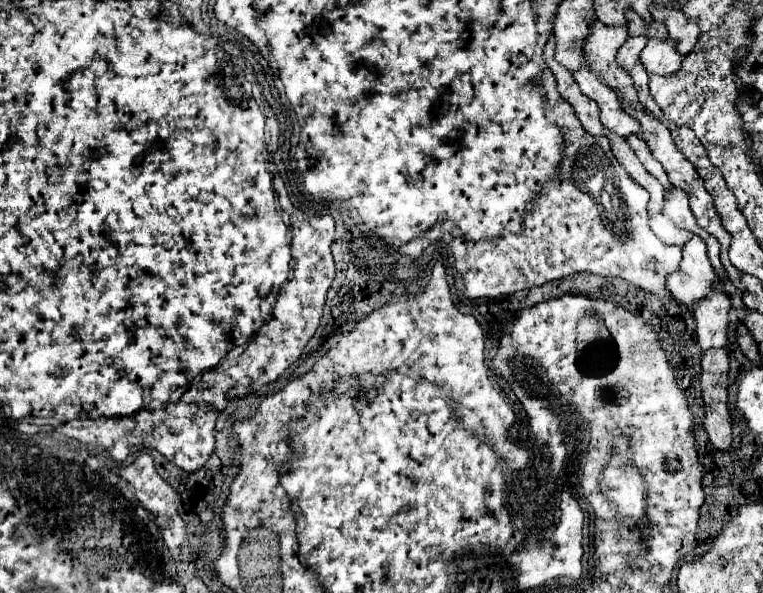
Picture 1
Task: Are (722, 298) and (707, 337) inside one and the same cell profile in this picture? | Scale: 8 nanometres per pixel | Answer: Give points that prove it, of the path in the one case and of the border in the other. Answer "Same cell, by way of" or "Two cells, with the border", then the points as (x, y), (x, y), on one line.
Same cell, by way of (705, 333)

